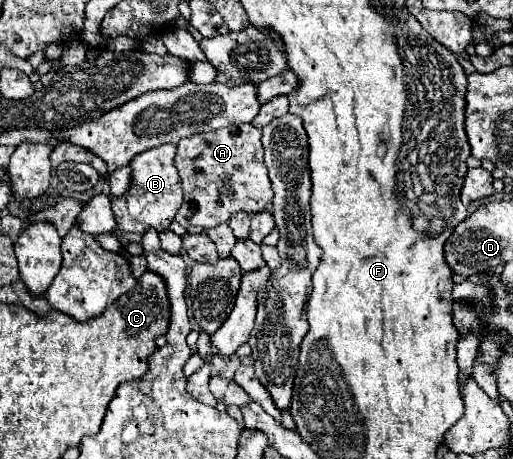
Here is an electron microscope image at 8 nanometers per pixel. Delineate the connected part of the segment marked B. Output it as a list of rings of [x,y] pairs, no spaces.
[[[159,145],[151,151],[143,151],[131,159],[131,177],[133,185],[129,187],[127,195],[123,197],[111,197],[111,209],[117,219],[117,231],[115,237],[121,241],[121,245],[127,245],[129,241],[141,241],[145,229],[155,227],[157,231],[163,231],[169,227],[169,223],[175,217],[175,211],[179,211],[183,203],[181,183],[179,175],[173,165],[175,159],[175,145]]]

